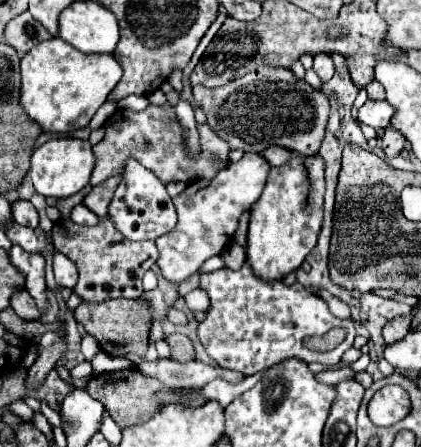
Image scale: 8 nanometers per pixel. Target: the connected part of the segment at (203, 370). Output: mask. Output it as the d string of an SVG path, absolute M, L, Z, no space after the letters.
M157 359L157 361L145 361L139 365L139 371L145 375L155 375L161 383L165 383L171 389L187 389L187 387L203 387L215 377L223 375L227 381L237 383L245 375L239 375L237 371L223 371L221 367L211 367L201 361L189 361L179 363L175 359Z

